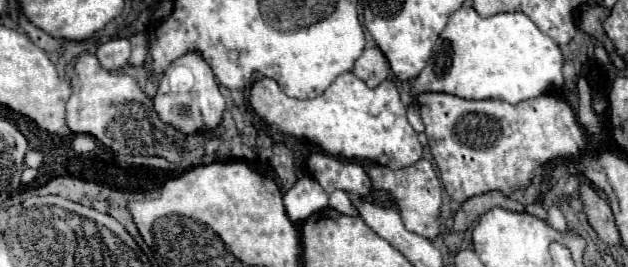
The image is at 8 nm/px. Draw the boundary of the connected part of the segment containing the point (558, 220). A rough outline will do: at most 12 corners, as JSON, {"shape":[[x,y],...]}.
{"shape":[[549,208],[547,222],[561,234],[567,232],[567,220],[559,208]]}

